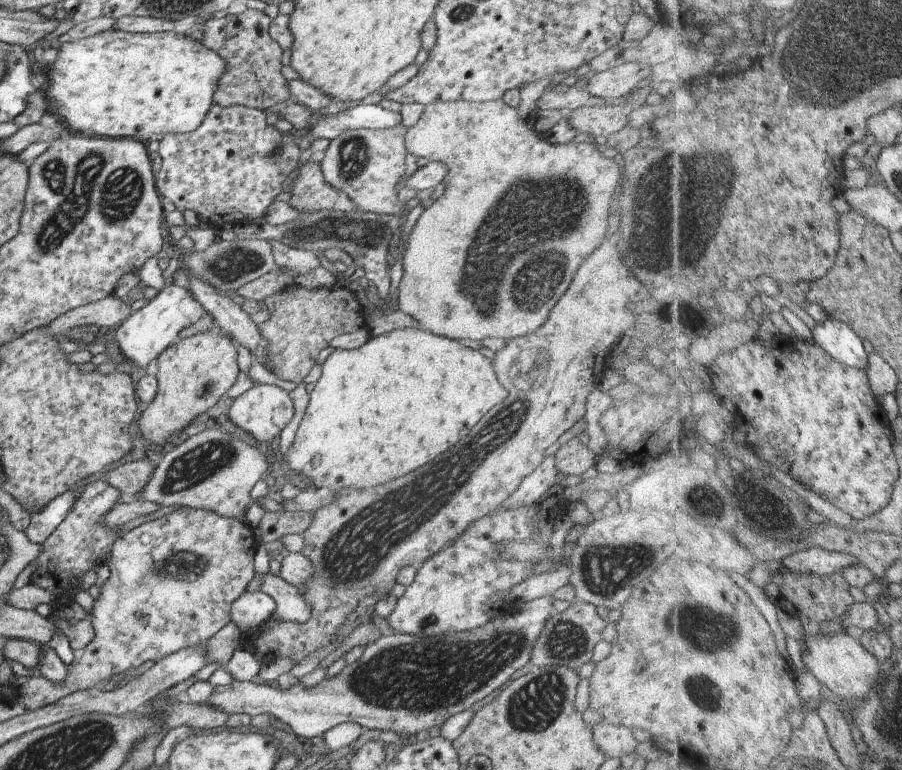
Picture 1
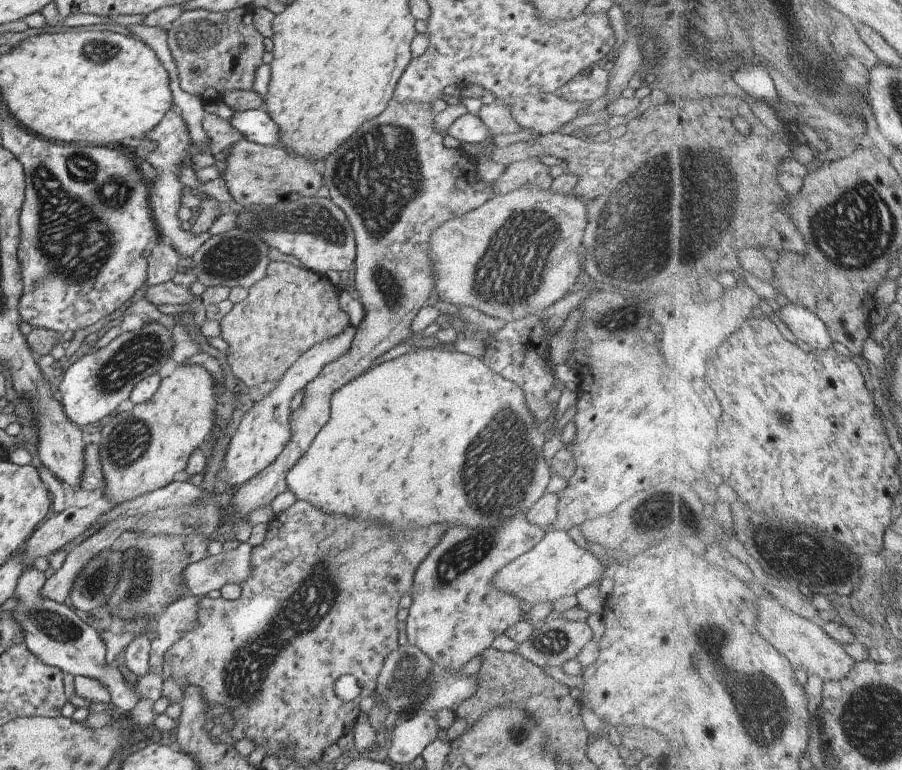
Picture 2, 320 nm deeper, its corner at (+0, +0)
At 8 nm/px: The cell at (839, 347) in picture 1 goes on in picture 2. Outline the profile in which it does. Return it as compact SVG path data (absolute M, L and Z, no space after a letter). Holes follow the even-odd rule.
M788 303L780 308L780 312L768 306L763 306L763 312L774 314L793 333L793 335L807 344L811 344L813 349L829 350L833 348L833 336L831 330L821 321L821 318L807 310L805 306Z

